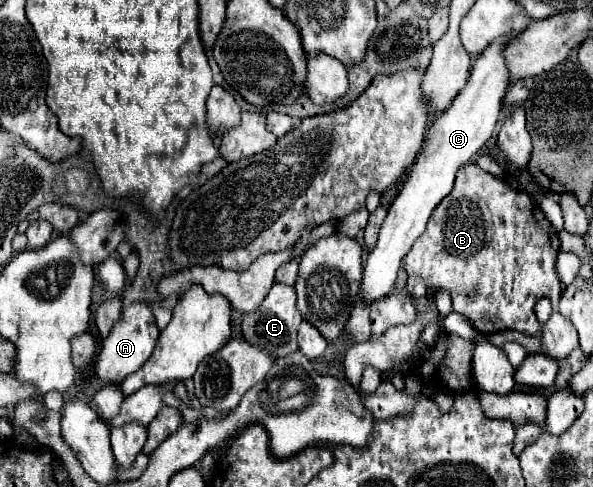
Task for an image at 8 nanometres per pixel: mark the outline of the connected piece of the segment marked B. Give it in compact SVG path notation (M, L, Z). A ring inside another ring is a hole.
M469 163L459 169L451 197L439 203L439 209L435 209L435 213L431 215L423 237L419 237L419 241L415 241L415 245L407 253L405 267L407 273L419 275L429 287L447 289L453 299L453 311L465 315L469 323L483 335L513 329L529 337L541 337L541 353L555 361L563 361L573 349L577 349L577 331L557 311L561 297L561 281L555 269L557 255L559 237L553 231L551 223L543 217L537 201L521 189L511 189L503 179L497 179L491 173L483 171L477 163ZM473 289L477 289L477 297L469 299L467 293ZM543 297L547 297L553 305L551 317L545 323L545 333L535 317L535 303Z

